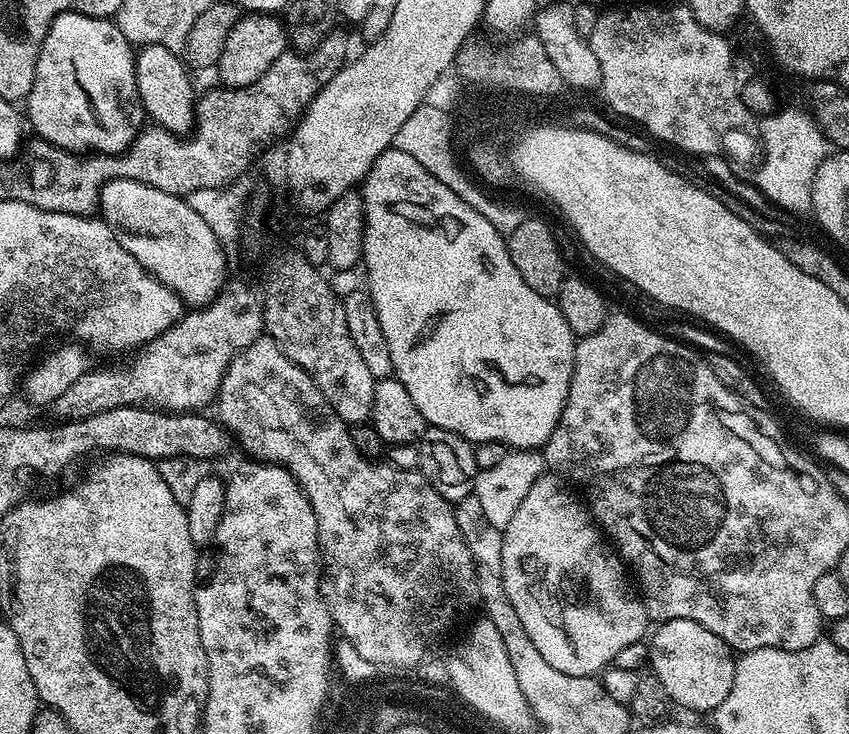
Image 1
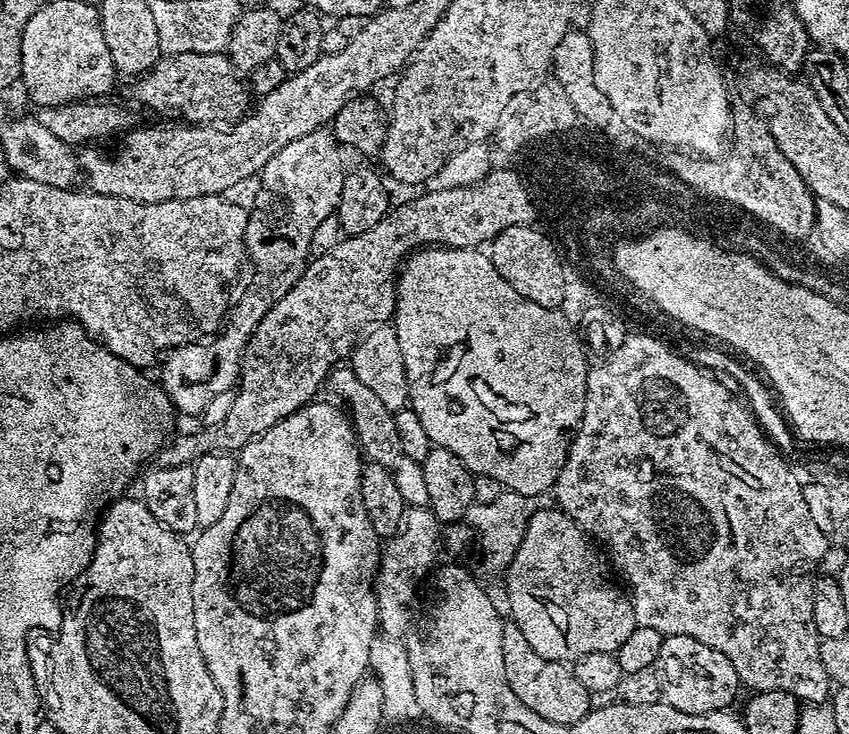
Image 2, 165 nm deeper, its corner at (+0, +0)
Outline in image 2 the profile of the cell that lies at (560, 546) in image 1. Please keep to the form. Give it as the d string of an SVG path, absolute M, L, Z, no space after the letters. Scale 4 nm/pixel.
M559 507L541 508L530 520L530 526L522 538L522 546L518 546L514 562L510 562L506 581L508 604L512 607L511 619L522 630L522 634L526 634L530 646L542 654L542 658L575 662L586 654L615 652L619 644L626 642L626 637L638 626L631 599L625 595L619 583L616 585L608 577L610 568L605 557L600 557L592 547L593 541Z

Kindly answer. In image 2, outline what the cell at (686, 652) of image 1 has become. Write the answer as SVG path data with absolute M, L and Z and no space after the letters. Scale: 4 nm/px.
M665 636L658 661L658 671L662 678L662 700L674 710L682 710L686 714L707 714L731 709L736 695L742 691L740 676L734 670L730 658L710 646L706 642L698 642L693 636Z

